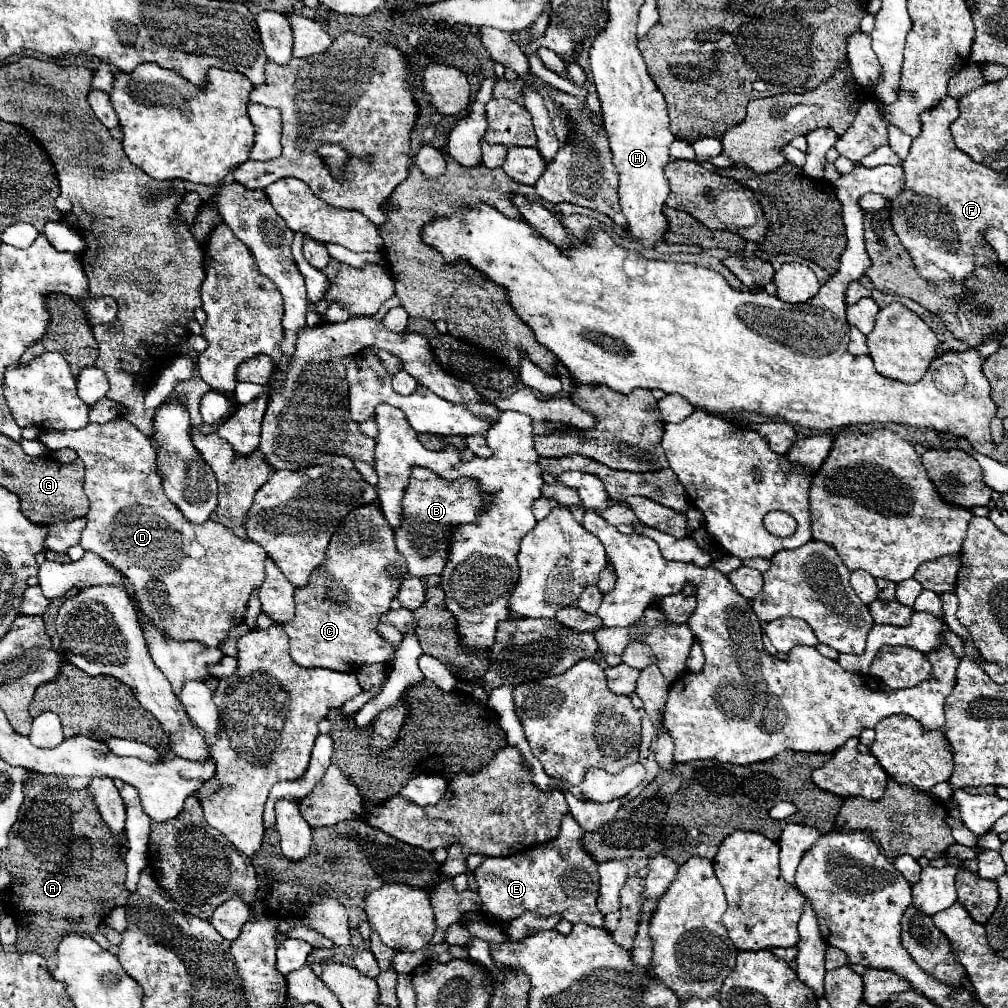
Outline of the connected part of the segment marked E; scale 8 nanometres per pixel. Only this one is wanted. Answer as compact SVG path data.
M570 812L562 818L562 828L556 840L548 844L534 846L532 850L520 852L516 856L506 856L506 858L486 858L482 866L474 872L478 880L478 894L481 899L481 912L485 916L500 921L510 921L519 917L526 911L536 911L542 916L552 916L552 914L562 914L570 924L584 922L590 926L604 926L604 914L596 908L596 898L598 898L598 886L600 886L600 876L598 876L598 864L582 850L582 836L584 830L582 826L570 816Z

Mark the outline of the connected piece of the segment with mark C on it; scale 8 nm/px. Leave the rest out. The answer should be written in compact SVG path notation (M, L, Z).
M364 504L352 510L336 528L330 546L328 560L318 566L316 574L308 580L308 586L296 588L296 618L284 624L284 632L290 638L290 656L302 668L328 668L336 672L356 672L366 664L390 664L394 660L394 646L378 634L380 614L390 610L390 600L398 594L402 580L408 576L406 562L400 558L394 544L394 530L384 518L378 504Z

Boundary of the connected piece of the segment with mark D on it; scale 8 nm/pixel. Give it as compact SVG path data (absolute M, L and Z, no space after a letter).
M124 418L104 426L90 422L76 432L42 430L38 440L42 440L48 450L62 446L74 448L78 458L84 462L84 492L90 500L90 510L86 514L88 524L82 532L80 546L100 554L100 558L128 578L126 586L134 594L136 606L142 610L142 614L146 614L148 622L164 634L164 638L178 642L196 640L206 646L220 646L230 628L244 622L250 594L252 590L260 588L266 578L268 554L264 548L252 540L238 538L220 522L208 520L204 524L192 524L186 520L162 490L150 438Z

